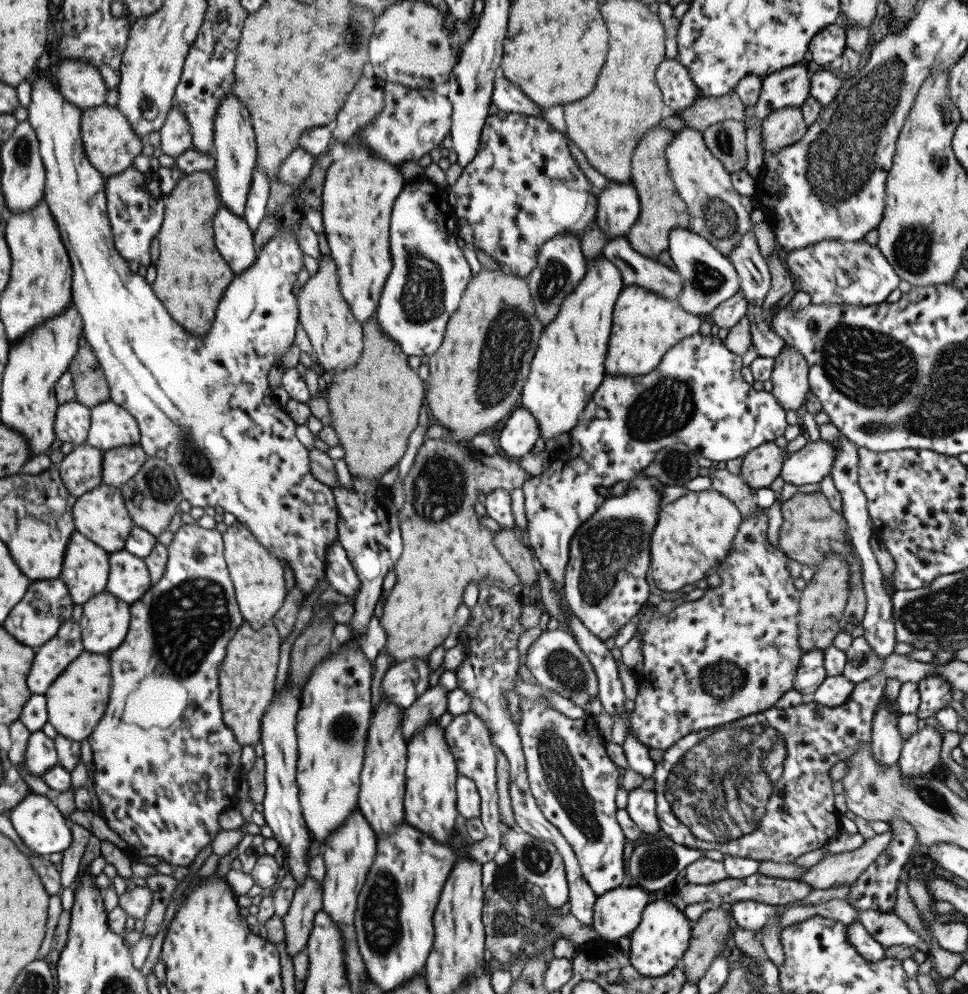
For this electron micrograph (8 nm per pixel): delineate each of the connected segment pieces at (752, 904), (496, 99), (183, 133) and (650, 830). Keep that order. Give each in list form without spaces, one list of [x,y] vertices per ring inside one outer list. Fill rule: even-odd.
[[[739,900],[728,904],[733,916],[734,925],[744,930],[760,931],[770,916],[774,916],[777,905],[769,905],[755,900]]]
[[[500,74],[494,83],[493,103],[504,113],[514,112],[543,118],[542,107],[530,102],[513,82]]]
[[[176,105],[170,108],[159,132],[162,154],[168,154],[175,160],[193,146],[190,121]]]
[[[636,788],[628,794],[627,806],[630,818],[644,834],[644,839],[655,838],[661,834],[660,821],[657,817],[655,793]]]

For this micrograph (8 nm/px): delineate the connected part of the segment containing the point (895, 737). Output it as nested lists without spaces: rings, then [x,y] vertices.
[[[886,700],[875,712],[870,743],[874,758],[881,767],[889,767],[899,761],[904,739],[898,728],[898,717]]]

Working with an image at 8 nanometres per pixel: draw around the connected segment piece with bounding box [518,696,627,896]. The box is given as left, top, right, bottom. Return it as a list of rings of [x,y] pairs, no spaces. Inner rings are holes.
[[[520,696],[521,719],[518,726],[523,753],[526,761],[527,777],[532,795],[538,808],[548,822],[551,822],[565,836],[577,856],[581,873],[597,896],[606,894],[626,885],[624,872],[624,846],[626,837],[617,819],[615,798],[621,788],[623,771],[608,756],[606,743],[600,737],[596,723],[589,719],[568,718],[541,700],[526,700]]]

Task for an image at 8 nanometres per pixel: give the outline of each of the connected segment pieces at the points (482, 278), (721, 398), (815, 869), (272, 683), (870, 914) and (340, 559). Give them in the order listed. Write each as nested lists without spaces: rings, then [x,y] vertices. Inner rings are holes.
[[[482,268],[476,276],[471,276],[461,296],[456,312],[452,314],[452,318],[448,319],[442,344],[434,354],[429,356],[430,377],[425,382],[425,391],[427,392],[426,405],[428,412],[433,415],[433,419],[451,430],[451,436],[449,436],[449,438],[444,438],[445,441],[452,441],[456,444],[461,440],[470,441],[473,436],[482,433],[486,428],[492,428],[496,422],[500,422],[502,418],[506,418],[508,412],[512,412],[514,408],[517,408],[516,404],[518,404],[518,400],[521,400],[521,392],[525,380],[529,375],[529,368],[542,332],[543,324],[539,318],[536,318],[536,308],[534,308],[534,303],[532,302],[532,295],[527,277],[505,273],[500,269],[488,270],[485,268]]]
[[[698,332],[692,334],[692,336],[683,338],[680,342],[672,346],[671,349],[668,349],[666,354],[662,357],[662,360],[658,363],[658,366],[648,374],[635,377],[605,374],[600,386],[596,389],[596,392],[592,394],[589,403],[584,407],[576,426],[573,426],[568,431],[568,436],[570,436],[568,448],[560,452],[560,458],[558,458],[556,463],[541,474],[528,479],[521,488],[525,496],[526,521],[528,521],[528,543],[530,543],[530,547],[534,549],[536,563],[541,567],[542,571],[548,571],[546,575],[552,579],[552,583],[554,583],[554,587],[556,587],[558,593],[563,593],[564,591],[564,574],[569,560],[570,542],[572,542],[576,530],[579,530],[580,526],[588,521],[588,518],[592,518],[592,514],[596,514],[596,510],[599,510],[601,502],[608,499],[600,494],[600,488],[612,488],[614,484],[621,480],[631,481],[635,479],[638,475],[642,474],[643,470],[654,460],[656,453],[661,448],[672,443],[685,444],[698,456],[704,456],[704,458],[708,458],[708,460],[726,462],[728,460],[744,457],[745,454],[748,454],[751,450],[758,448],[758,446],[765,442],[775,442],[778,436],[784,434],[784,430],[788,425],[784,407],[778,404],[776,397],[774,397],[771,392],[765,389],[761,391],[755,390],[752,385],[744,381],[740,370],[742,370],[741,357],[734,354],[731,350],[728,350],[728,347],[718,336],[704,336]]]
[[[892,830],[882,834],[875,835],[871,839],[866,839],[857,849],[838,853],[837,855],[828,855],[820,860],[816,865],[811,866],[803,875],[799,876],[800,882],[809,884],[812,888],[826,889],[831,888],[833,884],[852,884],[856,879],[883,853],[890,848],[893,839]]]
[[[247,622],[231,638],[228,654],[220,665],[219,697],[224,724],[232,729],[241,746],[255,746],[260,741],[261,718],[271,705],[276,688],[276,674],[280,658],[280,636],[274,624],[254,630]]]
[[[863,910],[859,912],[859,920],[870,936],[884,948],[903,944],[914,946],[916,950],[928,952],[930,945],[918,937],[914,931],[895,913],[877,910]]]
[[[338,543],[326,552],[326,581],[331,584],[336,591],[345,596],[357,597],[362,590],[362,583],[358,579],[358,574],[344,548]]]

